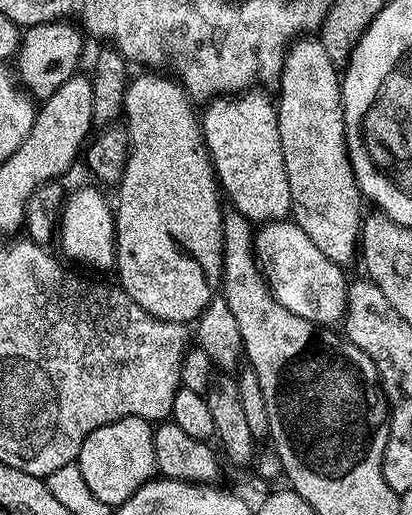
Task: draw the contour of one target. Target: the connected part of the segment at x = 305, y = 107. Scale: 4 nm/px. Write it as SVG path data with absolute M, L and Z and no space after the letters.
M297 38L288 47L284 56L282 74L278 81L280 100L275 101L278 118L278 138L282 142L282 158L286 162L286 174L290 182L290 198L292 199L291 219L302 230L326 258L335 264L348 266L358 256L360 243L360 225L362 223L362 197L360 188L350 166L348 147L346 146L346 130L344 129L344 107L340 82L342 76L330 58L326 46L319 38Z

